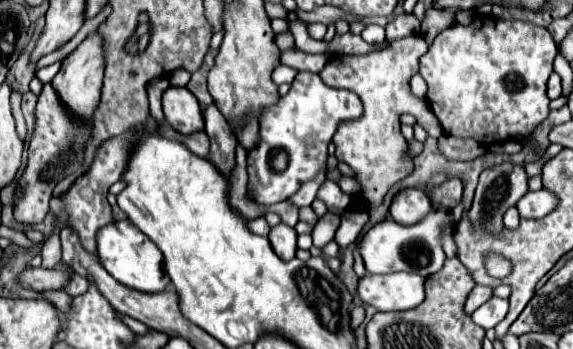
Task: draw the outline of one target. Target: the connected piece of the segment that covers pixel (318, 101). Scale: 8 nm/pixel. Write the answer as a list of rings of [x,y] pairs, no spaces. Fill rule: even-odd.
[[[298,72],[296,80],[292,82],[290,92],[286,96],[282,96],[276,106],[270,106],[268,110],[264,110],[264,114],[260,118],[260,142],[258,142],[256,150],[250,150],[247,156],[248,186],[252,187],[249,191],[250,198],[258,204],[276,204],[276,202],[282,202],[288,196],[292,196],[300,188],[300,184],[314,178],[318,168],[326,162],[328,144],[330,144],[338,124],[344,120],[358,118],[360,114],[362,114],[362,106],[360,106],[360,100],[356,98],[354,92],[326,86],[318,74]],[[280,152],[286,154],[286,168],[284,170],[274,168],[274,160]]]

